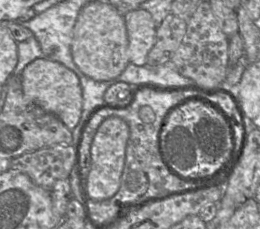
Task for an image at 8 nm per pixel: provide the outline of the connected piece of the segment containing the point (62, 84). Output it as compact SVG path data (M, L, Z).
M41 57L29 63L23 69L20 78L26 97L57 116L71 131L78 125L82 115L82 89L74 72L58 62Z

